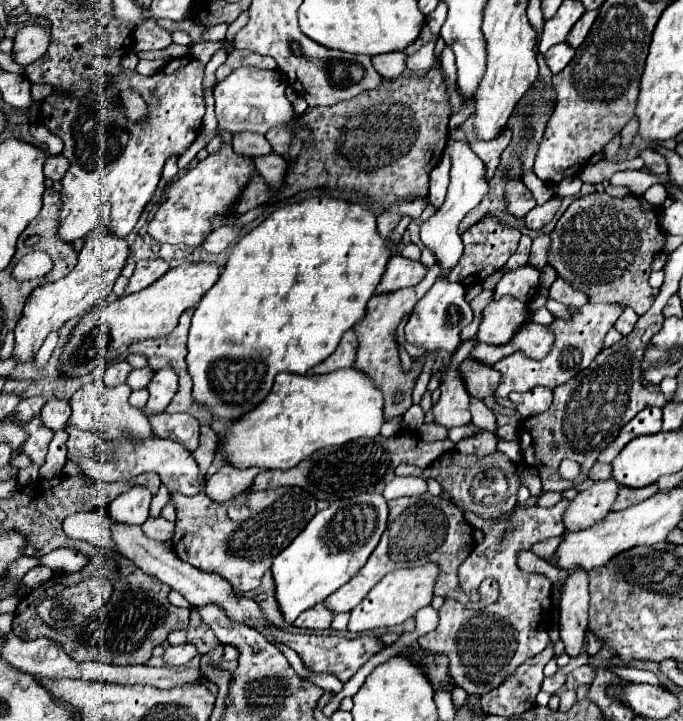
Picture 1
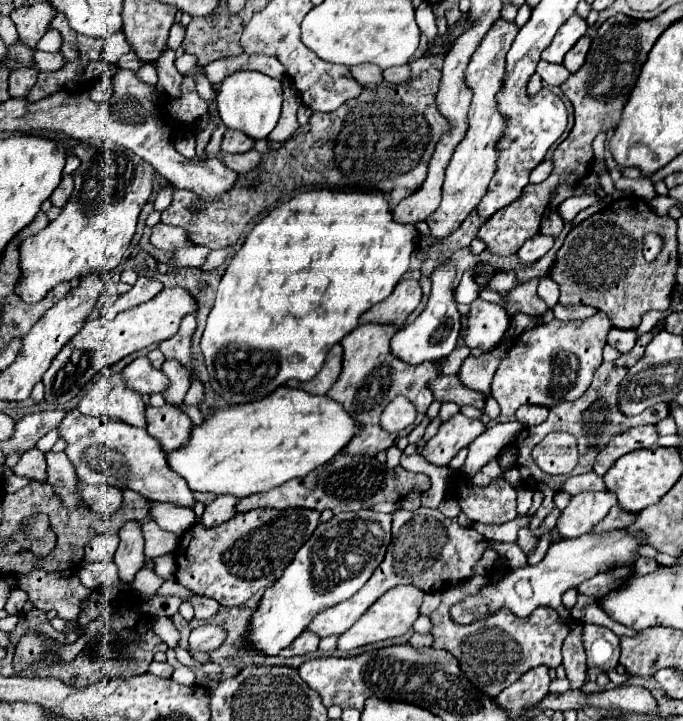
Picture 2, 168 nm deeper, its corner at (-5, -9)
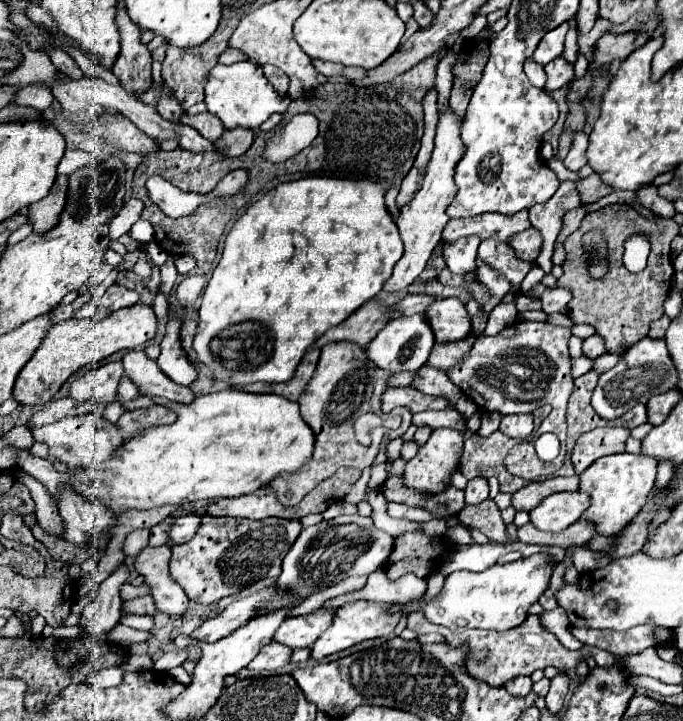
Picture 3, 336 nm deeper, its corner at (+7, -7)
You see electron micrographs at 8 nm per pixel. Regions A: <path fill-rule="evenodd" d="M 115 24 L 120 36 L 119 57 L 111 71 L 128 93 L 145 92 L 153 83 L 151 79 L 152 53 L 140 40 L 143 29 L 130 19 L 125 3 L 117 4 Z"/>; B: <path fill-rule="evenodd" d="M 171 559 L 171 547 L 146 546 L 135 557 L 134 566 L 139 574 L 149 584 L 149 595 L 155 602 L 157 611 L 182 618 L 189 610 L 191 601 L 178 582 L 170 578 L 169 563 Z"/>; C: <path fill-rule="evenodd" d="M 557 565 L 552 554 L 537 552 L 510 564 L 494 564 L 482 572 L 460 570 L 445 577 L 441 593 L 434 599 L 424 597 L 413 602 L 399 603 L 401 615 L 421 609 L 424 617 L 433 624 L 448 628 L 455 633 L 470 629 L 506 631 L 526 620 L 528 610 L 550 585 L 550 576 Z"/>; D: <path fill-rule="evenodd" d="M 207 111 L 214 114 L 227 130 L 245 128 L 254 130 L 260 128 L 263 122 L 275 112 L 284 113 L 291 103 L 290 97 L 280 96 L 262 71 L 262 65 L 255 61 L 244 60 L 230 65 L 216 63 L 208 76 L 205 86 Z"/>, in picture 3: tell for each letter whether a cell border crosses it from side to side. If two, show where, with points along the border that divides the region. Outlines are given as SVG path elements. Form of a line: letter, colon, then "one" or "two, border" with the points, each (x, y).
A: one
B: one
C: one
D: one

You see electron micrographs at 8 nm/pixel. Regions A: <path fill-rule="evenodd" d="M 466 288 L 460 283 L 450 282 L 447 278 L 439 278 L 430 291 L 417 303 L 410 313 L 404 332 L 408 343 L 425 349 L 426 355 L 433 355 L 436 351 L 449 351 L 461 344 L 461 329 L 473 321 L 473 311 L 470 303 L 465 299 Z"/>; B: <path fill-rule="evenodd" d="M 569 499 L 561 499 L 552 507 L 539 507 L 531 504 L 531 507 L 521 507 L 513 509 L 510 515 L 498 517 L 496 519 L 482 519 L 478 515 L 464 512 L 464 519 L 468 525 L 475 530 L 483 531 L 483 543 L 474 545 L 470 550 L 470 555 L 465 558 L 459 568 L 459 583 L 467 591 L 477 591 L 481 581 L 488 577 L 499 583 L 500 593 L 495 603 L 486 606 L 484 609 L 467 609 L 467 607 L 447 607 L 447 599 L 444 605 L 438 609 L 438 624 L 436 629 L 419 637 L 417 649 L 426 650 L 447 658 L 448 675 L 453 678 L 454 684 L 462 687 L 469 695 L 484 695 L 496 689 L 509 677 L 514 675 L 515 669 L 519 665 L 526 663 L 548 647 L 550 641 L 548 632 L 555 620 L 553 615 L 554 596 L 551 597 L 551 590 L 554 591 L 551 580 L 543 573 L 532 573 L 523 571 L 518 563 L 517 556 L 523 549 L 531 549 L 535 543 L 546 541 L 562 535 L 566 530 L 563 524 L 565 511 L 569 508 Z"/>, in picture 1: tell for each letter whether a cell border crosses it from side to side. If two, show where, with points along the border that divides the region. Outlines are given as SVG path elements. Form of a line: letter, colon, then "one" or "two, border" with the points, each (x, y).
A: one
B: one

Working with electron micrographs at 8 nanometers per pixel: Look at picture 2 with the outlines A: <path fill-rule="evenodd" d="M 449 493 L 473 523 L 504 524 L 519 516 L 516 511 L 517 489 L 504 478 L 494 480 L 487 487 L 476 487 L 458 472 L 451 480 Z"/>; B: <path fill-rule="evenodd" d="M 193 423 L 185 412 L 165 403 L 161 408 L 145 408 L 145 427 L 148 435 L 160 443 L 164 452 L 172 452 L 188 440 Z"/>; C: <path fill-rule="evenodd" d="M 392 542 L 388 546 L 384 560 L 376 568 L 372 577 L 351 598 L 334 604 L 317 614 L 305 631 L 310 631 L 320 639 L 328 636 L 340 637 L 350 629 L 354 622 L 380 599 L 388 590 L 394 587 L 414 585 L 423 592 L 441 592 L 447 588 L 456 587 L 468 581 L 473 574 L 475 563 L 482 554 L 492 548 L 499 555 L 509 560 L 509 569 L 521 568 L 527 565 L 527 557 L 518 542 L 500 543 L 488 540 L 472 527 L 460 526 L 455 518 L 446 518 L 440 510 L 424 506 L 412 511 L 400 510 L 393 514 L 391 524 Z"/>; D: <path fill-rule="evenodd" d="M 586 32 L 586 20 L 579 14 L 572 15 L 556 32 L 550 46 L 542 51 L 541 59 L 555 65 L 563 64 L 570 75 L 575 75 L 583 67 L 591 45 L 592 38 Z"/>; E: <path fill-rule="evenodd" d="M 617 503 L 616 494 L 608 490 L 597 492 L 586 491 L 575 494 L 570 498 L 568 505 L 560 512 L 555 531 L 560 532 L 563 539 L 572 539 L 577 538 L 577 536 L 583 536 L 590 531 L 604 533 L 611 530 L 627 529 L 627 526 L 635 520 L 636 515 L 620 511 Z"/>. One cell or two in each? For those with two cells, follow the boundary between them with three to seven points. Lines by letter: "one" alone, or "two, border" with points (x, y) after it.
A: one
B: one
C: one
D: two, border (586, 35), (563, 56), (562, 63)
E: two, border (616, 505), (603, 516), (593, 527), (593, 530)

